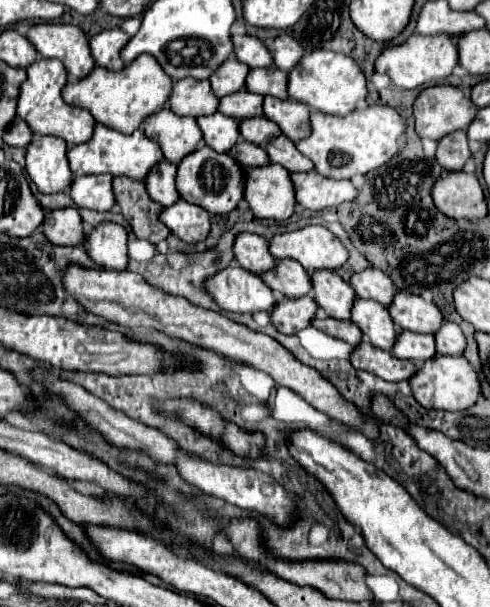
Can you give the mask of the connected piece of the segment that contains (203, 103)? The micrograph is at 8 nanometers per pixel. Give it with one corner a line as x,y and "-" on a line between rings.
185,78
173,86
173,96
169,98
171,110
177,116
209,116
217,112
219,98
213,94
209,80

